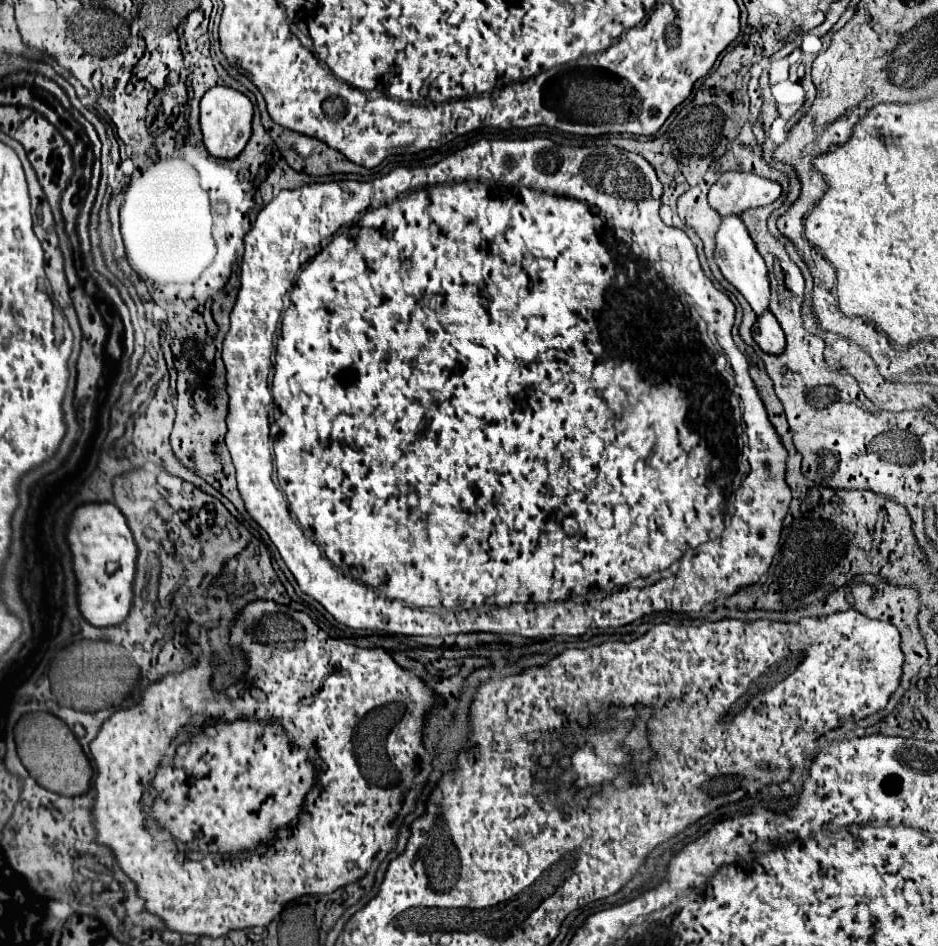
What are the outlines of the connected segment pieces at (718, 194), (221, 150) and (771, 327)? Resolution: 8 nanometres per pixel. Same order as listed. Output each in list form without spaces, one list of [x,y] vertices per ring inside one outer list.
[[[725,172],[709,190],[709,204],[721,214],[741,214],[747,208],[767,206],[781,196],[781,184],[751,172]]]
[[[215,86],[207,90],[201,98],[201,132],[209,152],[219,158],[237,158],[251,136],[251,118],[253,104],[245,94],[229,86]]]
[[[763,312],[761,316],[757,316],[751,334],[753,340],[769,354],[779,354],[785,348],[785,334],[771,312]]]

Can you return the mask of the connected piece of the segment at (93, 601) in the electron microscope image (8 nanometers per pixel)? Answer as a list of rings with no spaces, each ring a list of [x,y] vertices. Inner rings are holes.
[[[85,504],[73,514],[69,534],[69,546],[73,550],[73,570],[79,582],[79,610],[99,628],[119,626],[129,616],[133,606],[133,582],[137,572],[139,548],[133,540],[133,532],[121,510],[115,504]],[[115,562],[119,568],[115,574],[107,574],[105,566]]]

